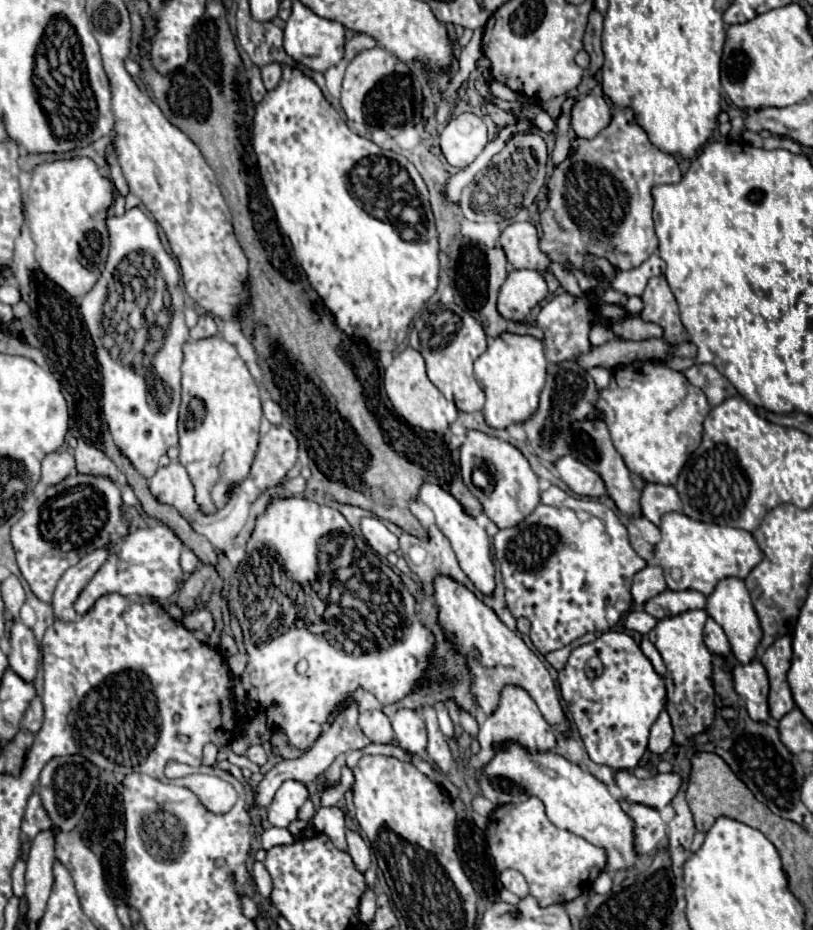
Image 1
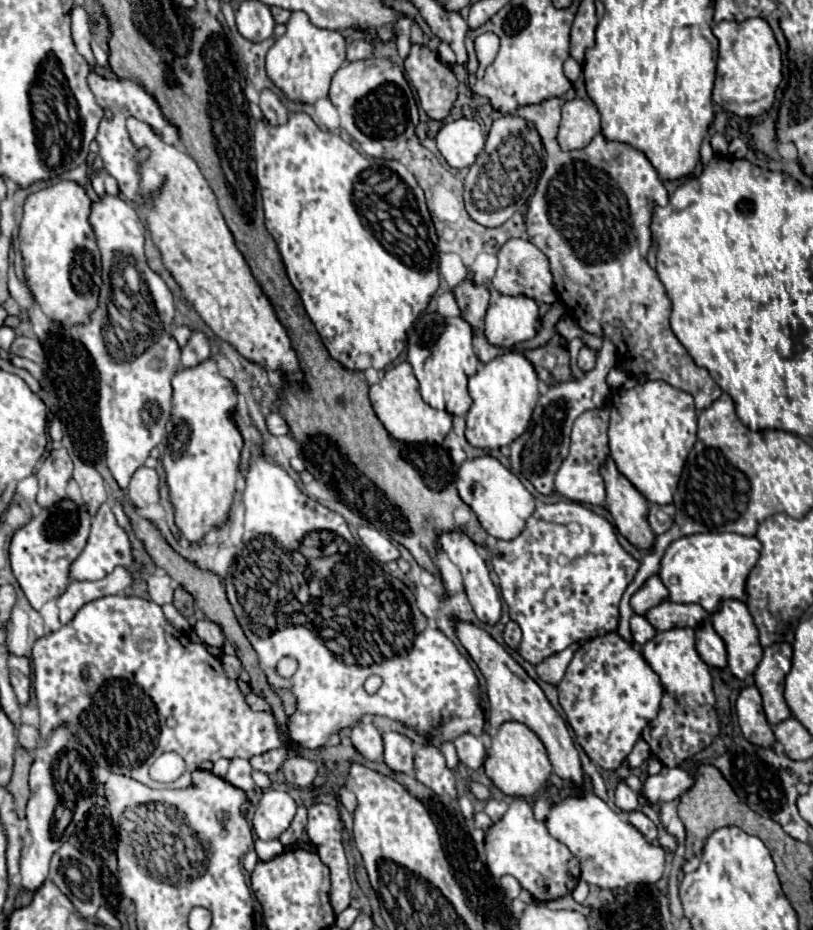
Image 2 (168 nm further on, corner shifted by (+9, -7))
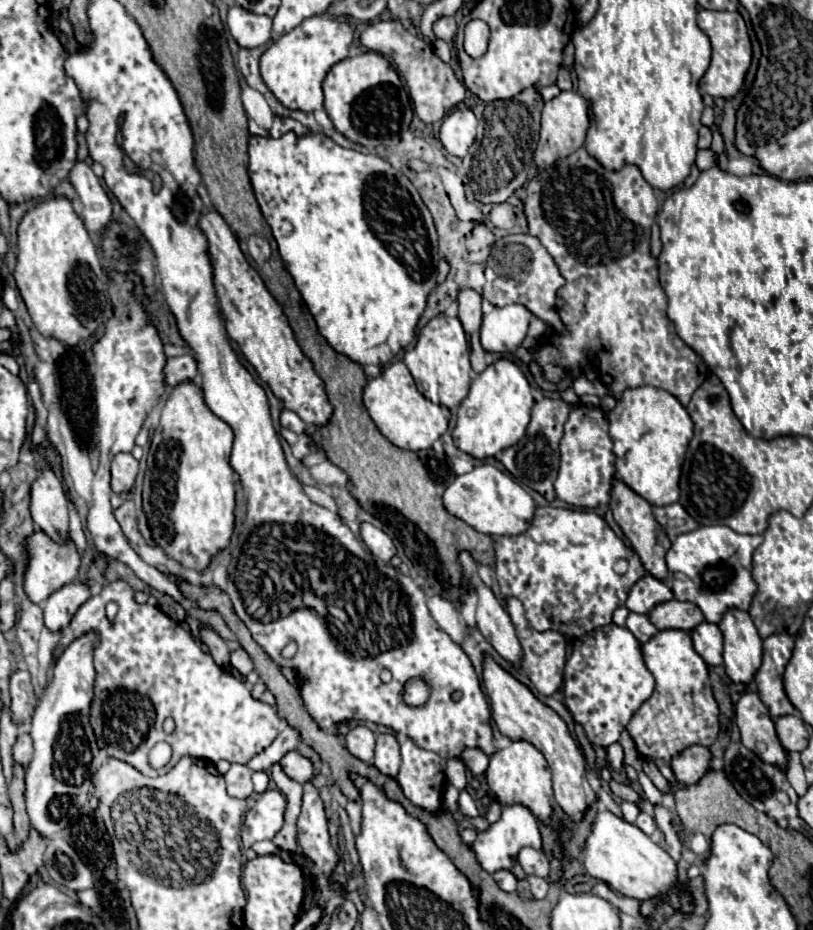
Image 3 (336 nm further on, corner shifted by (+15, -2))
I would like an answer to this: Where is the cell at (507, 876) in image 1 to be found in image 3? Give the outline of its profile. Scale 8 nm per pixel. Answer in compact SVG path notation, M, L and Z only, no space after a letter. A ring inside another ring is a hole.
M496 871L496 873L494 873L494 881L498 883L498 887L500 887L502 891L516 893L518 881L516 881L516 877L512 875L512 871Z

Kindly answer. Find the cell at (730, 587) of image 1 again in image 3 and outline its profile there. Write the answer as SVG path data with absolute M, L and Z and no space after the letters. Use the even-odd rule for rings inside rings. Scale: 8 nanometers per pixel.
M728 609L718 623L724 635L724 667L734 683L750 683L762 663L762 639L742 609Z

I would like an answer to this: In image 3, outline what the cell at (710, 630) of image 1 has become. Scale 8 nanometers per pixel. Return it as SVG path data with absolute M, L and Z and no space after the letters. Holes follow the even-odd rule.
M702 621L692 631L692 641L696 645L696 653L700 653L708 665L722 665L722 633L718 625Z

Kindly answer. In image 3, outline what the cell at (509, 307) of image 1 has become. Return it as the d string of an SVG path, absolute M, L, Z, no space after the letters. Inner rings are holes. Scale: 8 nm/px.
M524 305L494 307L482 317L480 339L486 351L514 351L526 337L532 313Z

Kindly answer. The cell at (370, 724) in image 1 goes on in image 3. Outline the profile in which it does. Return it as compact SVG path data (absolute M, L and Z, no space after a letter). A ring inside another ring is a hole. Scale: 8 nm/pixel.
M352 725L352 729L346 735L346 747L348 751L358 757L364 763L372 763L374 757L374 733L364 725Z

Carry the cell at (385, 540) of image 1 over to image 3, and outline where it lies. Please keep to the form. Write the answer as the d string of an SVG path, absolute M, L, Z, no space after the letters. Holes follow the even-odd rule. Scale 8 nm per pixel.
M362 523L360 535L362 535L362 541L366 543L366 547L372 551L372 555L380 557L382 561L390 561L394 557L396 547L394 547L392 539L384 531L380 531L378 527L374 527L370 523Z

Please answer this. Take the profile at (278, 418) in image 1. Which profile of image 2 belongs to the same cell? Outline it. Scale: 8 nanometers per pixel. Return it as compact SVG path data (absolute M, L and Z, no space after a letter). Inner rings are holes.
M272 412L272 414L266 418L266 424L268 424L268 430L270 430L274 436L282 436L282 434L288 434L288 432L290 432L286 420L284 420L278 412Z

